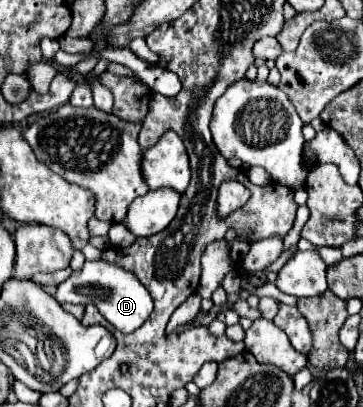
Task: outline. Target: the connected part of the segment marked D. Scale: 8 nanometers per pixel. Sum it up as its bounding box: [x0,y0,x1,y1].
[56,259,152,333]

